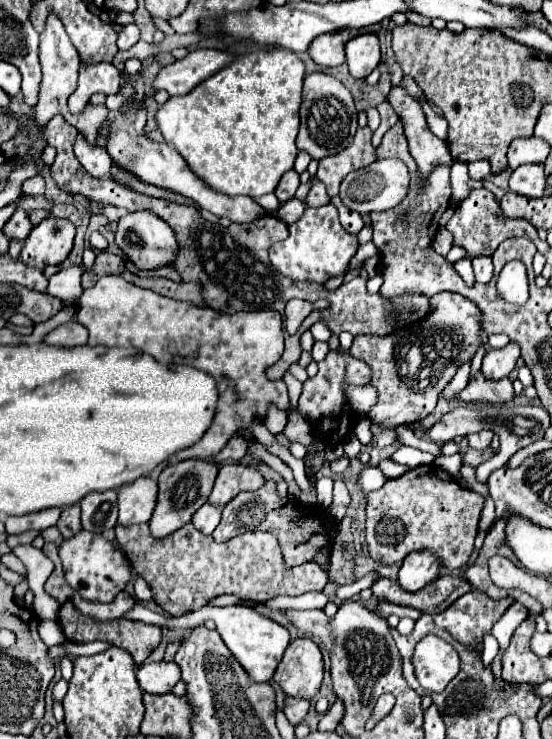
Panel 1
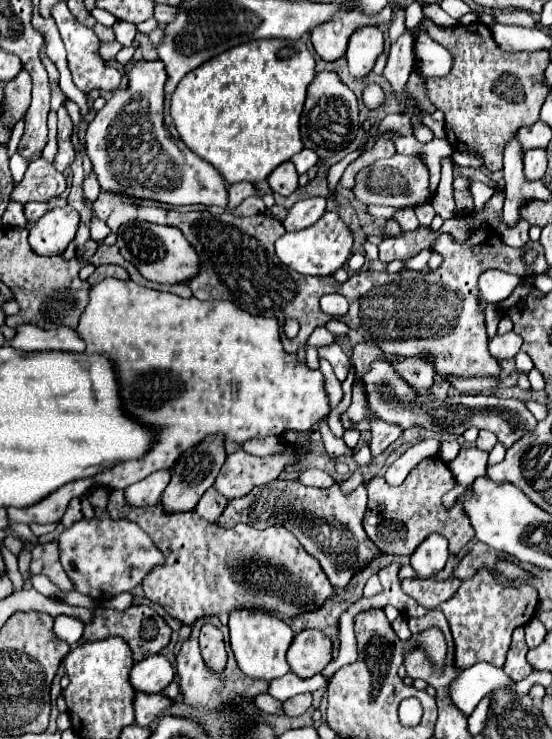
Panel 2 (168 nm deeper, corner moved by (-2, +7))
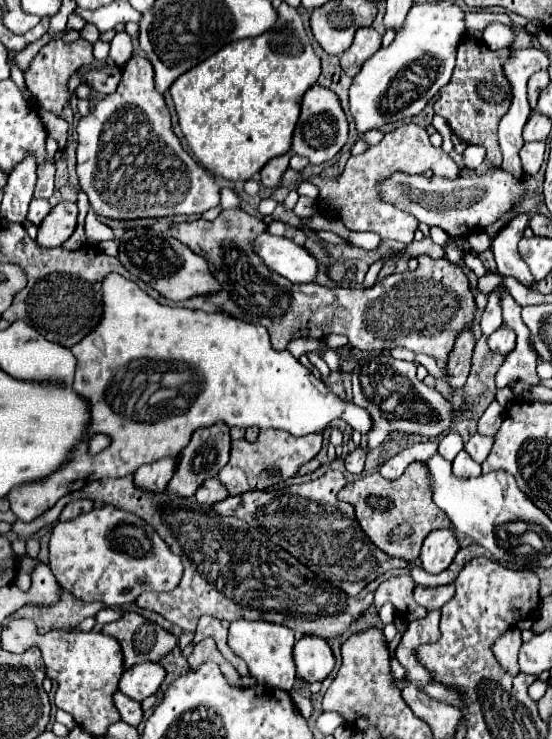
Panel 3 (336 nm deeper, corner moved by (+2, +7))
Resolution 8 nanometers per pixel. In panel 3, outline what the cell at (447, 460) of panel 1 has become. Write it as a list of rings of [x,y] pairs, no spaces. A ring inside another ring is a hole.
[[[448,433],[448,435],[440,441],[438,453],[440,453],[446,461],[452,461],[462,449],[464,449],[464,441],[462,441],[462,437],[456,435],[456,433]]]

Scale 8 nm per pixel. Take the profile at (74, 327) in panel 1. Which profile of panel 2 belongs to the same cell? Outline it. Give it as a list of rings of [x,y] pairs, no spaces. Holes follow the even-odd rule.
[[[18,325],[16,335],[4,345],[14,347],[22,355],[32,355],[40,351],[70,351],[84,353],[84,341],[70,327],[40,329],[36,325]]]

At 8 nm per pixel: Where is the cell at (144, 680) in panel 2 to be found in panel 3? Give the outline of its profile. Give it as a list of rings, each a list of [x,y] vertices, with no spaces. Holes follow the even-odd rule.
[[[138,663],[124,671],[118,689],[136,701],[142,701],[160,689],[164,677],[166,671],[160,663]]]

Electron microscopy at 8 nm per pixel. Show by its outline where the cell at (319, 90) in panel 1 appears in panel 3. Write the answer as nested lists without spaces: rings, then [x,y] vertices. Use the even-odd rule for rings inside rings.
[[[314,83],[302,99],[302,113],[294,129],[292,151],[296,155],[308,157],[312,165],[322,165],[324,161],[330,161],[344,147],[346,139],[348,139],[348,119],[346,113],[342,111],[338,95],[332,89]]]

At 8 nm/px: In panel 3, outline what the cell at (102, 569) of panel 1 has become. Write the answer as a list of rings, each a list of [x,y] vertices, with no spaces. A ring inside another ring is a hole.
[[[104,505],[92,509],[90,513],[82,513],[80,517],[56,523],[50,537],[50,569],[58,581],[58,585],[70,591],[76,599],[82,601],[102,601],[108,607],[134,603],[142,591],[170,591],[178,585],[182,577],[182,561],[174,555],[168,545],[160,539],[160,535],[144,523],[140,517],[116,509],[114,505]]]

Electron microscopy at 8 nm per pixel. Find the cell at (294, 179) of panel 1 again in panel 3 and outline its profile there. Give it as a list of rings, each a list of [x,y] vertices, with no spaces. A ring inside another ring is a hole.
[[[290,153],[270,159],[270,161],[262,167],[262,171],[260,171],[262,183],[264,183],[266,187],[270,187],[270,189],[278,187],[278,185],[280,185],[280,179],[282,179],[282,175],[284,175],[284,171],[288,169],[288,161],[290,161]]]

